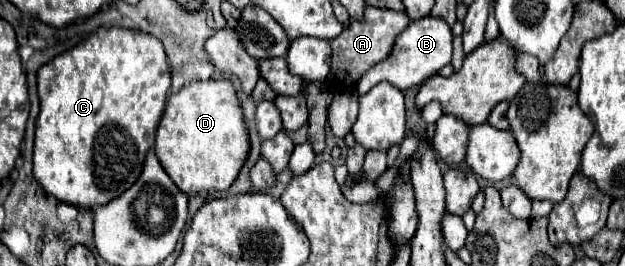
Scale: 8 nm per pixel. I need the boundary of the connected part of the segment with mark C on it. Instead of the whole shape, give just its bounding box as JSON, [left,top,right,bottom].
[33,26,171,210]

